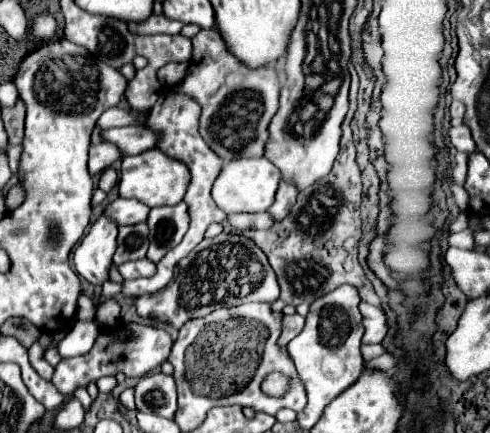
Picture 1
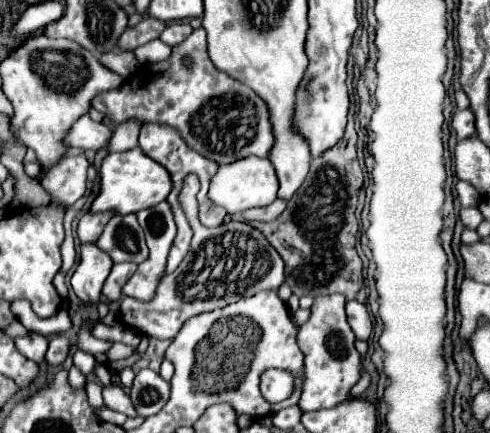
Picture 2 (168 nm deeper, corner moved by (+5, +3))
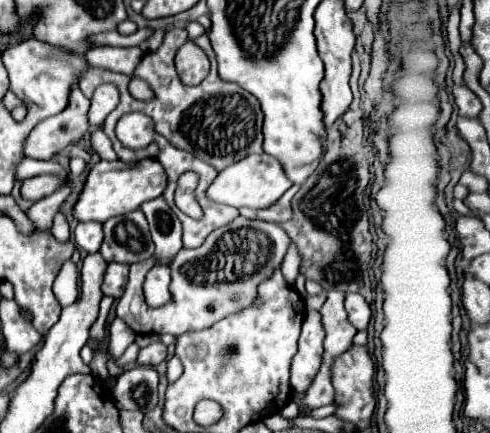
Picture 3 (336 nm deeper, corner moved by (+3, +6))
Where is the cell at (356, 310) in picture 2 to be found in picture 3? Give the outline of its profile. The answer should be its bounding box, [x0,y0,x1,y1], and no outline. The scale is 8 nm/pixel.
[346,294,370,330]

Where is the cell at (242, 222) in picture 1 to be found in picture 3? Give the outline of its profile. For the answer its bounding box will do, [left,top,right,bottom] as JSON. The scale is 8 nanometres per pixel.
[258,185,300,224]

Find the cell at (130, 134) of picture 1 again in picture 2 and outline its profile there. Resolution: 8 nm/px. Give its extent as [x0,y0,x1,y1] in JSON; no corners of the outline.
[64,115,112,149]

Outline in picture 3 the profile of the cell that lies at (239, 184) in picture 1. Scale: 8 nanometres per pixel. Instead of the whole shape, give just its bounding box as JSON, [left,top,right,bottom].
[206,154,292,210]

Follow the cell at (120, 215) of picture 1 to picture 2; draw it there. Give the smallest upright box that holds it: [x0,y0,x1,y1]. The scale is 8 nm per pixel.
[76,213,112,243]

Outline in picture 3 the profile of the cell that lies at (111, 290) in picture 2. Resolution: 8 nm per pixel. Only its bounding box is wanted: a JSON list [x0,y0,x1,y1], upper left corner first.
[102,262,128,298]

